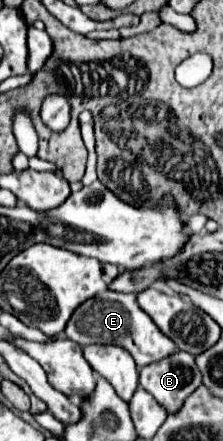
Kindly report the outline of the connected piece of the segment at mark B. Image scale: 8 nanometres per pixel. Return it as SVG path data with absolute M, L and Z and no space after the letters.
M179 351L163 361L151 363L139 373L141 387L151 393L167 415L177 413L181 403L201 385L201 373L193 355Z

